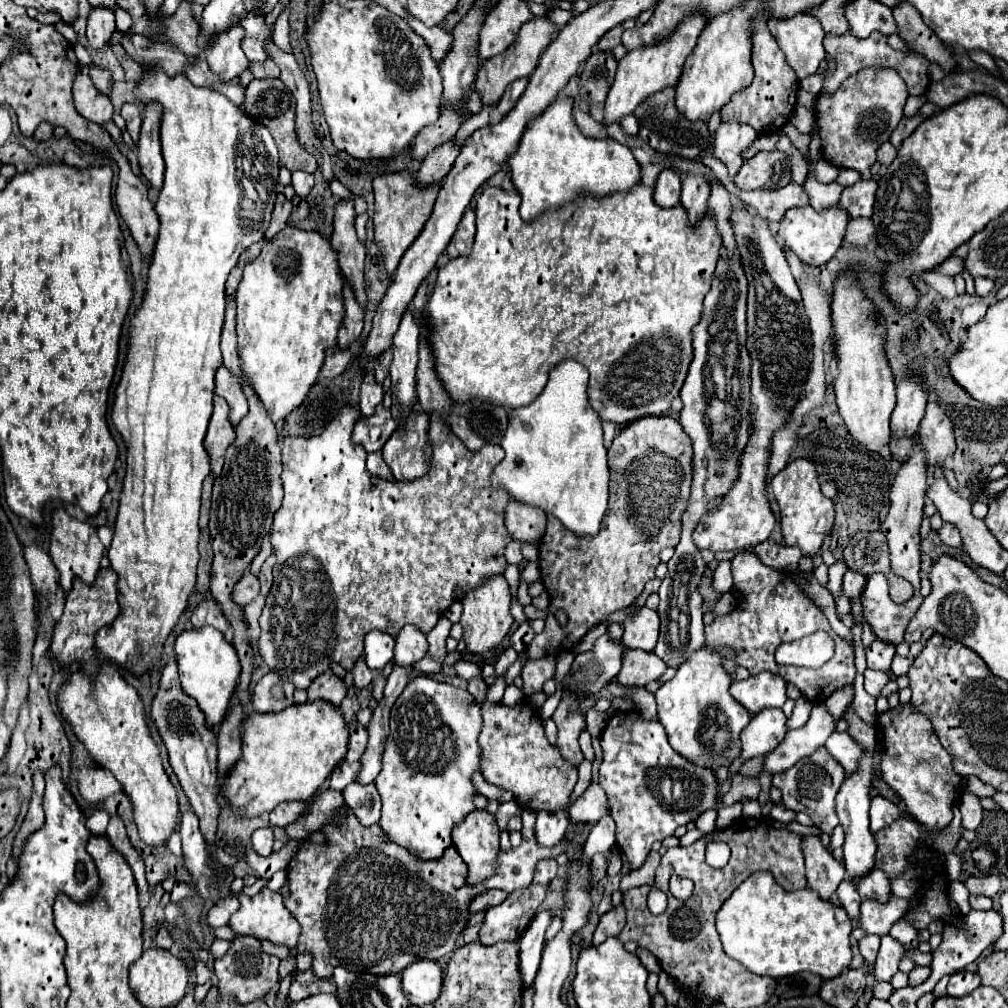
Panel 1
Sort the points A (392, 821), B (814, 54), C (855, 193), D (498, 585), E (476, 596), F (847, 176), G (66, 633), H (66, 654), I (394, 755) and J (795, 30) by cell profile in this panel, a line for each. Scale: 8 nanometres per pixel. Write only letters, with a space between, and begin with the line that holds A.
A I
B J
C
D E
F
G H

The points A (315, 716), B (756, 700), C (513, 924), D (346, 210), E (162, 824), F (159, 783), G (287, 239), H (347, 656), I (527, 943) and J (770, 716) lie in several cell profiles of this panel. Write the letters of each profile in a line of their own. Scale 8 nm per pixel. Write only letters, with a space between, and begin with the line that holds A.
A
B
C
D
E F
G
H
I
J

